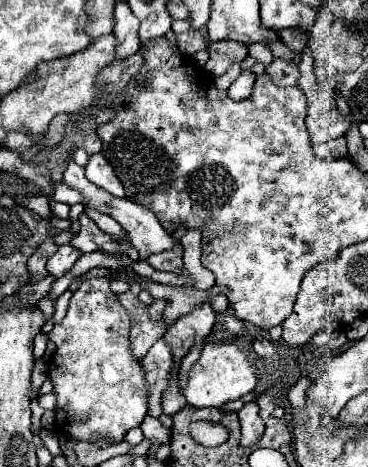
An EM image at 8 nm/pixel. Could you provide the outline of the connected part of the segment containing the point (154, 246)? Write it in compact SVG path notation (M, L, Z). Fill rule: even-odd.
M70 159L68 167L64 171L64 183L70 185L70 187L74 187L76 191L82 191L82 195L86 195L86 199L90 199L90 207L88 209L96 209L98 213L104 213L104 215L110 215L112 219L116 219L126 229L126 233L130 237L130 243L134 245L134 249L138 251L138 255L140 255L142 261L146 261L152 253L160 253L160 251L166 251L166 249L172 249L174 247L176 239L164 231L164 227L158 223L156 215L150 209L146 209L146 207L142 207L142 205L138 205L134 201L114 197L108 191L102 191L100 187L96 187L94 183L90 183L86 179L84 167L78 167L74 163L74 159Z

